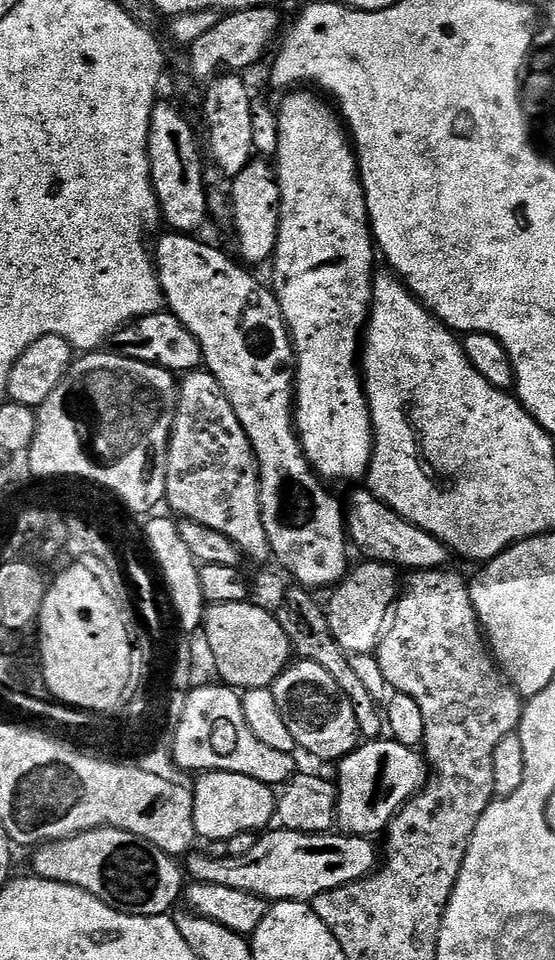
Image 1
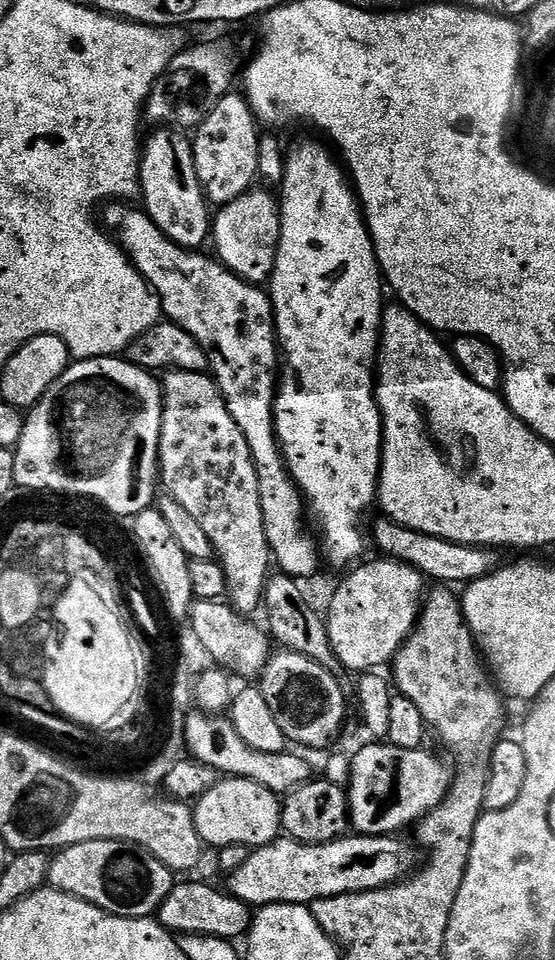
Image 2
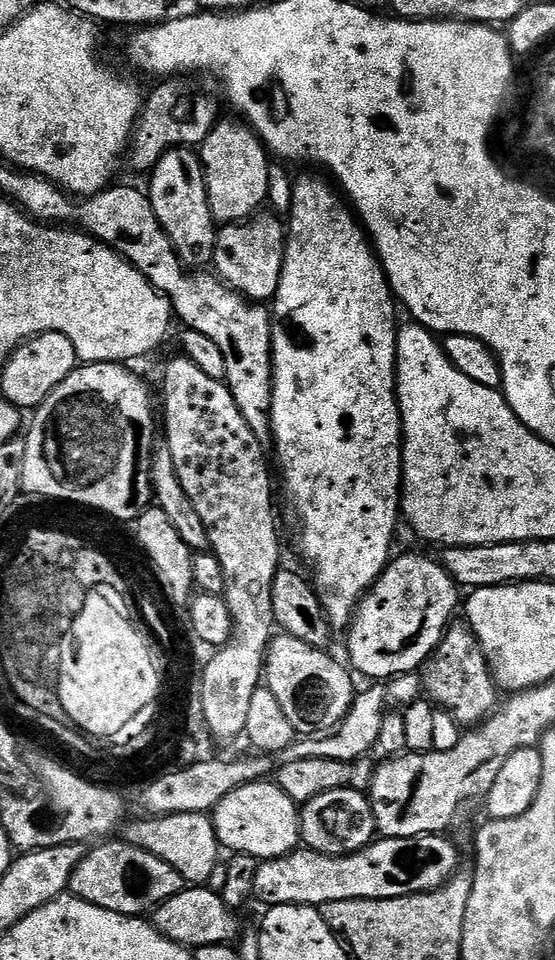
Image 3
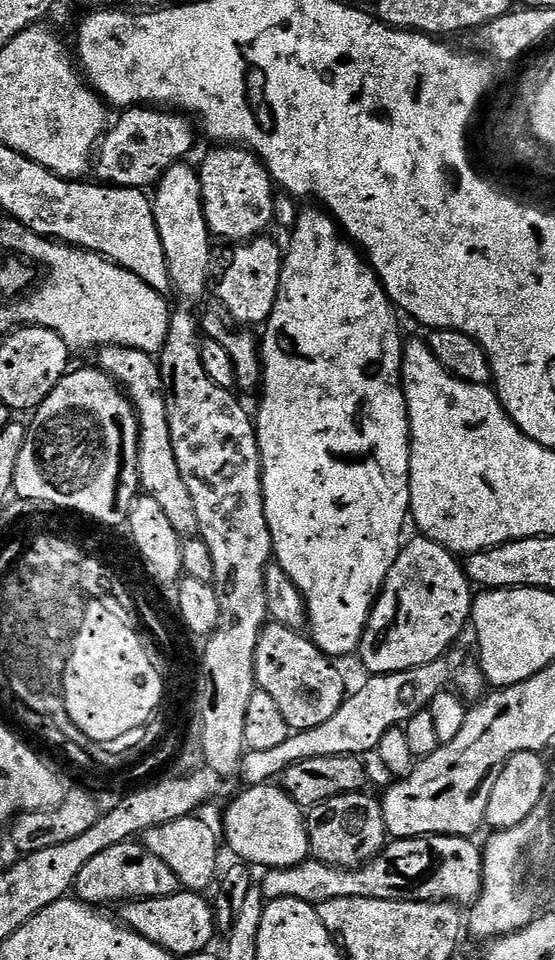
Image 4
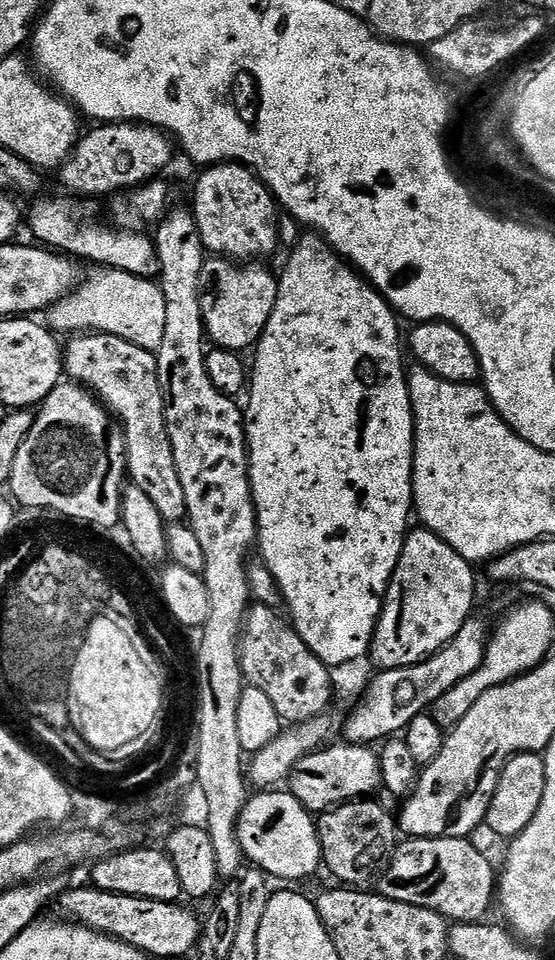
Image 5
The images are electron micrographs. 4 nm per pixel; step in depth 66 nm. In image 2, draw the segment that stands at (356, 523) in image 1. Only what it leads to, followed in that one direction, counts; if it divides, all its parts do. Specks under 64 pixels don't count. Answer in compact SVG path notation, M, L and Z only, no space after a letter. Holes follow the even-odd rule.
M387 518L370 528L370 536L376 539L376 544L381 548L383 555L389 560L400 560L403 564L410 564L423 572L429 581L439 582L444 586L467 586L478 578L488 576L501 567L501 553L491 548L472 548L468 544L455 544L442 538L434 538L422 534L413 528L402 526L398 522Z

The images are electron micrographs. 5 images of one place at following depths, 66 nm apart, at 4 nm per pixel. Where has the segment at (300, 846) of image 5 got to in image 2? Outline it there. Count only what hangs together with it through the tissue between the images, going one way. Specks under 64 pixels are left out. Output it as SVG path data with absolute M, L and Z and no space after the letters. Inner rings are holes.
M243 776L217 779L216 784L200 799L195 801L194 815L196 818L196 829L201 841L205 845L213 844L216 850L223 850L232 844L245 844L246 847L260 848L263 844L270 843L281 835L280 810L282 807L281 797L271 792L266 786L262 786L253 780L245 780Z

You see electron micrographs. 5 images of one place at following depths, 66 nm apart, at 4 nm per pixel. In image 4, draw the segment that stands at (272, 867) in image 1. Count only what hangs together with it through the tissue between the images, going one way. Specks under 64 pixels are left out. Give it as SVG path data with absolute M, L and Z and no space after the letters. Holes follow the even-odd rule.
M418 836L418 837L399 837L389 841L385 845L385 850L368 864L364 864L361 868L356 869L337 869L332 865L324 864L315 858L309 858L301 864L297 864L294 868L269 868L263 873L264 875L264 888L262 887L262 895L265 901L281 900L282 898L298 898L299 900L306 901L311 905L317 905L322 901L330 901L334 898L342 897L368 897L378 898L384 901L432 901L437 902L451 902L460 906L470 906L474 904L480 896L484 888L484 859L483 851L478 844L473 843L474 840L464 836Z

